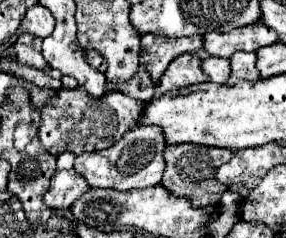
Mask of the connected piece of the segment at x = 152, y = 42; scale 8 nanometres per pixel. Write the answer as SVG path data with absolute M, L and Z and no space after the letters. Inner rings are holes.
M144 34L140 40L140 64L148 66L148 72L154 80L158 80L168 64L184 54L184 52L198 52L202 48L204 36L200 38L160 38L152 34Z

